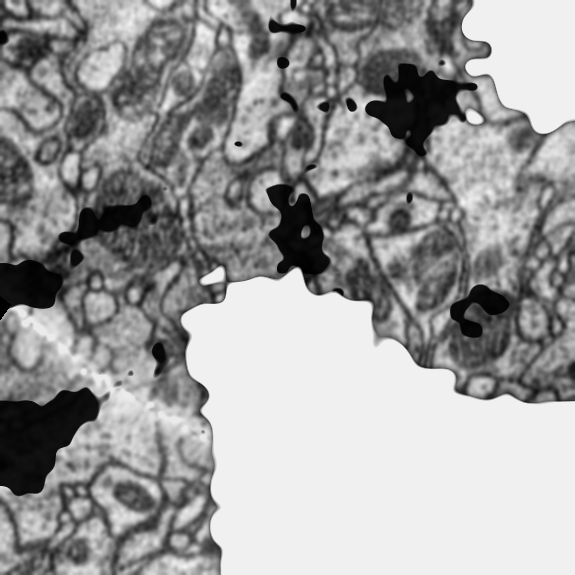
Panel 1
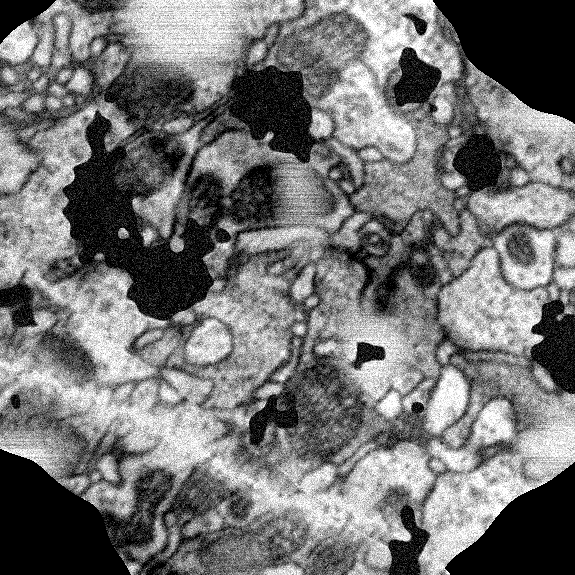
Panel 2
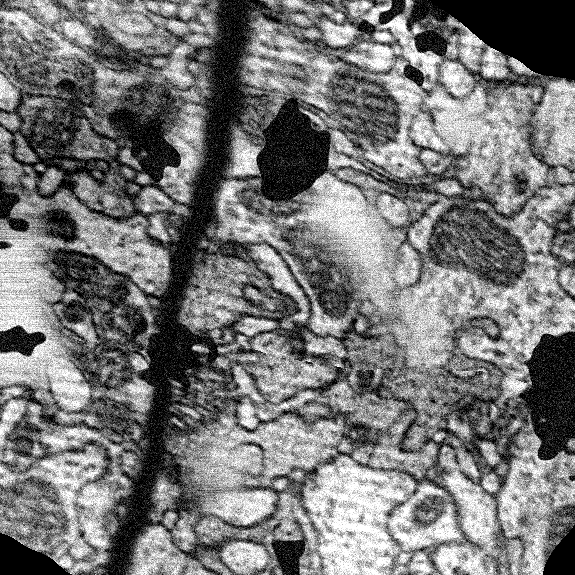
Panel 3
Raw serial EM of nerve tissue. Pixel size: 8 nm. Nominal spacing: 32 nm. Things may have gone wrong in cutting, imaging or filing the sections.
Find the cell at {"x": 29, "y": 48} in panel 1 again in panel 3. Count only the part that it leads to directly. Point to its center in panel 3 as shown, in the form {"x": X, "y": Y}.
{"x": 22, "y": 450}

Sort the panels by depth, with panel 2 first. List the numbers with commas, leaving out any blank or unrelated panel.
2, 3, 1

